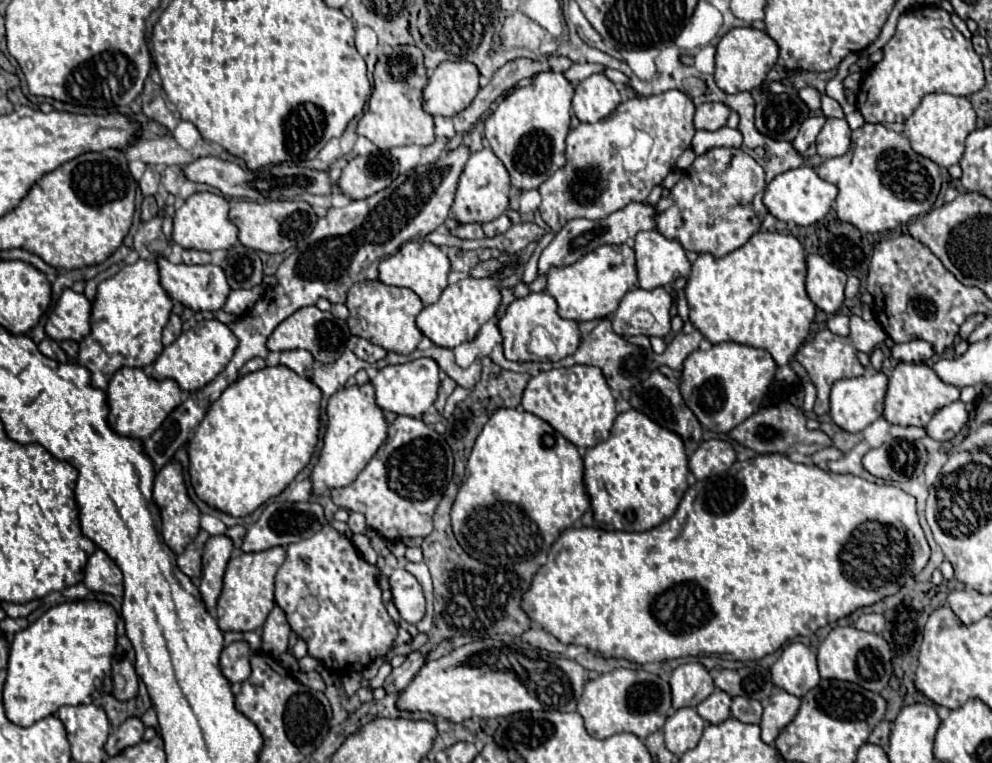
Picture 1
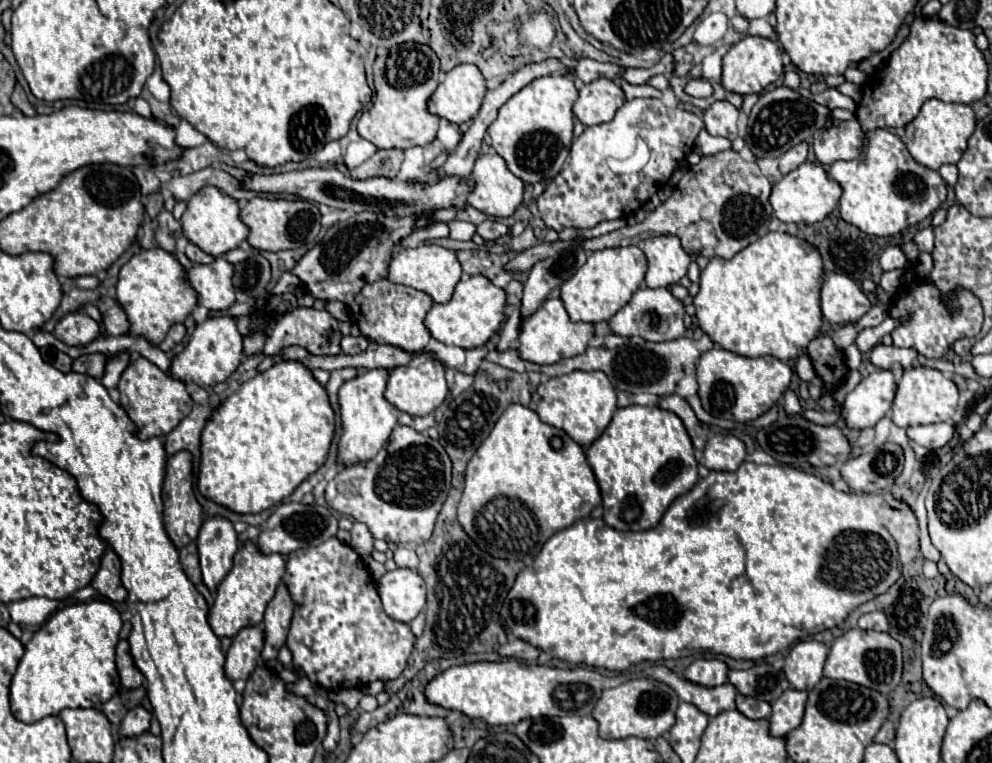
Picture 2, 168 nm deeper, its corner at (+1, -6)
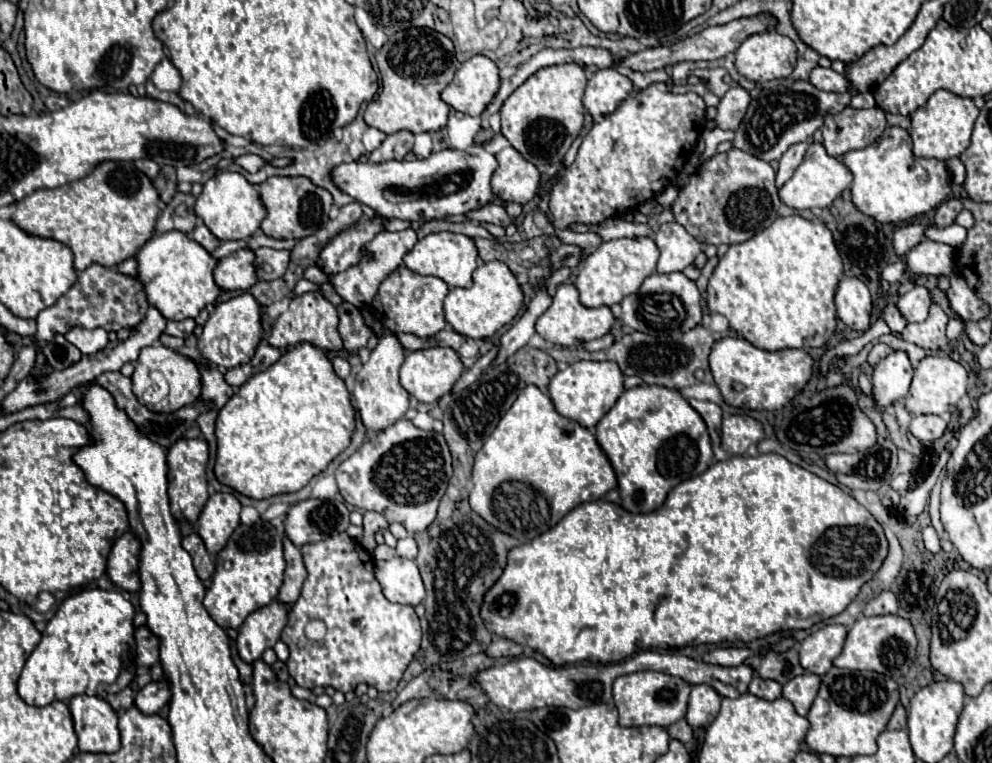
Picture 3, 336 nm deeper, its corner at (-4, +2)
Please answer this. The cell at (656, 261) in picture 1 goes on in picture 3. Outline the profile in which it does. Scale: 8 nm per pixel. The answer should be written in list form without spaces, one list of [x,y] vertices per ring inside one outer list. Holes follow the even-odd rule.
[[[664,223],[656,231],[654,241],[660,249],[660,259],[656,267],[658,273],[682,271],[702,251],[702,245],[680,223]]]

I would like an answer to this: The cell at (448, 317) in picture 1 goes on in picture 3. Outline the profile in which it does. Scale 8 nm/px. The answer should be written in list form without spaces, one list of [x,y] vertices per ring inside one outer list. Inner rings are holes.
[[[488,261],[474,271],[474,283],[470,289],[460,289],[460,287],[450,289],[444,301],[444,313],[446,321],[458,333],[476,341],[476,339],[488,339],[498,329],[508,325],[518,315],[522,303],[524,303],[524,293],[510,267],[502,261]]]

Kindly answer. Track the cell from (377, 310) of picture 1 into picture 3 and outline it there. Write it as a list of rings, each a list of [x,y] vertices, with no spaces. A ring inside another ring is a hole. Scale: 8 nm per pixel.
[[[398,267],[388,279],[382,281],[378,295],[372,303],[378,319],[392,333],[414,333],[418,337],[432,337],[446,327],[442,301],[448,295],[448,285],[438,277],[424,277],[408,267]]]

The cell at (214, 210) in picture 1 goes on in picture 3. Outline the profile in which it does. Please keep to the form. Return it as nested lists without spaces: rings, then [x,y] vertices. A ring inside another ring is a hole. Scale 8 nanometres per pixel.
[[[222,171],[210,177],[204,183],[200,197],[196,199],[194,211],[220,241],[250,239],[254,231],[260,227],[262,219],[266,217],[266,209],[260,201],[260,193],[256,191],[256,187],[248,183],[244,175],[234,173],[234,171]]]

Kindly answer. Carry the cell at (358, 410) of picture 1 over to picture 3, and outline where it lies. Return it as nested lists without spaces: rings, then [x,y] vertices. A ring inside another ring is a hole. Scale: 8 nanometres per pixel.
[[[386,333],[378,337],[378,345],[370,351],[370,359],[362,365],[362,369],[356,375],[356,385],[352,395],[368,433],[374,429],[386,429],[394,425],[398,419],[404,417],[404,413],[410,407],[410,393],[398,381],[398,371],[402,363],[404,363],[402,343],[394,333]]]

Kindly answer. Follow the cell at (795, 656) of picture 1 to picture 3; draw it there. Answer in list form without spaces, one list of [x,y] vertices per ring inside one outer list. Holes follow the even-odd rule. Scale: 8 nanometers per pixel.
[[[826,625],[812,635],[808,635],[800,643],[800,663],[804,669],[816,675],[824,675],[832,661],[840,655],[842,645],[846,639],[846,627],[844,625]]]

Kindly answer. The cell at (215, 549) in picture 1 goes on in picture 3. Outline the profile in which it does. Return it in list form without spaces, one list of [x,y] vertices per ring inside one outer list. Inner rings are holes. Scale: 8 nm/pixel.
[[[214,493],[206,501],[196,521],[196,531],[212,555],[222,549],[222,543],[226,543],[234,527],[238,527],[240,507],[240,501],[232,493]]]

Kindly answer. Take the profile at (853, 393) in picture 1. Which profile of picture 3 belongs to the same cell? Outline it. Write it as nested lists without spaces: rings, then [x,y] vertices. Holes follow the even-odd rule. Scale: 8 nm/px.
[[[892,351],[888,357],[884,357],[872,373],[874,399],[878,401],[878,405],[888,407],[894,401],[902,399],[908,393],[912,375],[914,367],[906,351]]]

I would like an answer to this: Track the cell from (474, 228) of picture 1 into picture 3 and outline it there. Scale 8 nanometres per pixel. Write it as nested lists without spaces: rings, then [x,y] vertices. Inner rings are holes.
[[[404,229],[404,231],[398,231],[398,233],[380,231],[380,233],[364,247],[362,259],[360,259],[358,265],[354,265],[354,267],[350,267],[350,269],[346,269],[346,271],[342,271],[342,273],[336,273],[336,275],[328,275],[328,273],[320,271],[320,267],[312,265],[312,267],[306,269],[304,277],[306,277],[308,281],[312,281],[312,283],[318,283],[318,285],[330,283],[330,285],[334,287],[334,291],[336,291],[344,301],[348,301],[348,303],[352,303],[352,305],[356,305],[356,307],[360,307],[360,309],[366,309],[366,307],[372,303],[374,295],[378,293],[380,283],[382,283],[392,271],[396,271],[396,269],[402,265],[402,257],[416,245],[416,241],[418,241],[418,237],[416,237],[416,231],[414,231],[414,229]]]

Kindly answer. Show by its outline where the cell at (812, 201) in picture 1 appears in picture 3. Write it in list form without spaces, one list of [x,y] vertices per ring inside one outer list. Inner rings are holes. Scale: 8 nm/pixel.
[[[810,143],[808,151],[804,155],[804,161],[794,171],[794,175],[784,183],[780,189],[780,199],[792,209],[816,209],[816,207],[828,207],[846,187],[852,183],[852,173],[848,167],[838,161],[836,157],[830,157],[822,143]]]

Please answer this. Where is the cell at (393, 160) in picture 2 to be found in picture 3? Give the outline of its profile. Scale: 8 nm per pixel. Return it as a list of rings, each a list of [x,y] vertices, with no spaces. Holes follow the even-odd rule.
[[[398,131],[388,135],[382,145],[370,153],[370,161],[372,163],[382,163],[382,161],[390,161],[390,159],[404,159],[404,155],[408,151],[412,151],[414,145],[414,135],[410,131]]]

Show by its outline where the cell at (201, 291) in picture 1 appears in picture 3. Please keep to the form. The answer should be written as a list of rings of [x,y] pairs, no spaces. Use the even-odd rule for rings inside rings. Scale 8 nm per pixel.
[[[238,249],[236,253],[220,259],[214,269],[214,279],[224,291],[248,291],[258,279],[254,269],[256,255],[252,249]]]

